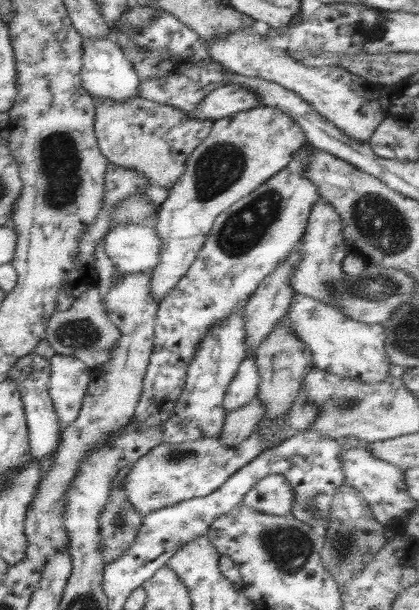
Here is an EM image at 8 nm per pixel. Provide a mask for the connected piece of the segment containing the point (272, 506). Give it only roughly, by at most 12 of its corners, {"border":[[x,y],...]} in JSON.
{"border":[[281,475],[257,481],[242,504],[290,516],[294,488]]}

